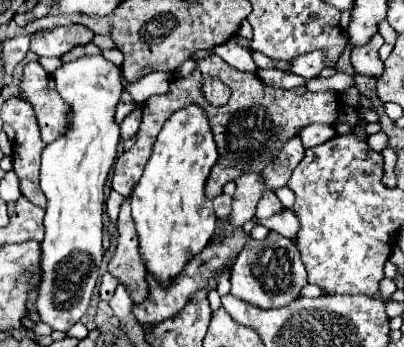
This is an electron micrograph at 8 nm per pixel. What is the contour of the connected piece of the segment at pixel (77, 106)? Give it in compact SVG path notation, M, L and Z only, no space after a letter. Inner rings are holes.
M94 55L94 57L82 57L78 61L72 63L64 63L62 67L58 67L52 75L56 79L56 89L60 93L60 97L64 99L64 103L70 107L68 111L68 131L58 137L56 141L48 143L42 151L42 171L40 171L40 187L48 199L46 205L46 217L44 217L44 229L46 229L46 237L42 241L42 265L44 265L44 277L38 289L38 301L36 301L36 309L42 317L44 323L48 323L52 329L56 331L68 331L88 309L90 303L90 295L92 289L98 281L98 269L102 263L102 213L104 213L104 183L106 177L112 169L112 165L116 163L118 157L118 141L120 141L120 127L116 123L116 105L120 103L120 97L124 93L124 77L122 77L122 67L114 65L112 61L104 59L102 55ZM76 257L84 257L86 259L86 269L88 275L82 277L82 281L78 283L76 293L72 295L70 301L56 305L54 301L54 293L60 283L60 265L68 263Z

